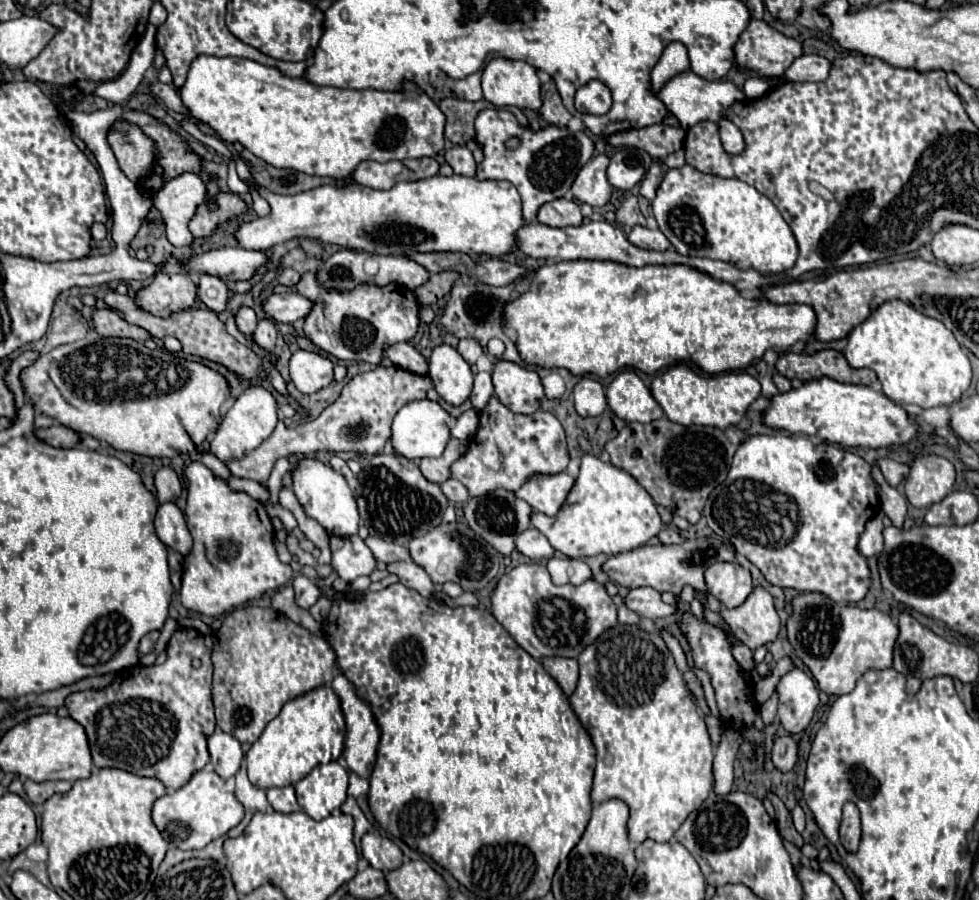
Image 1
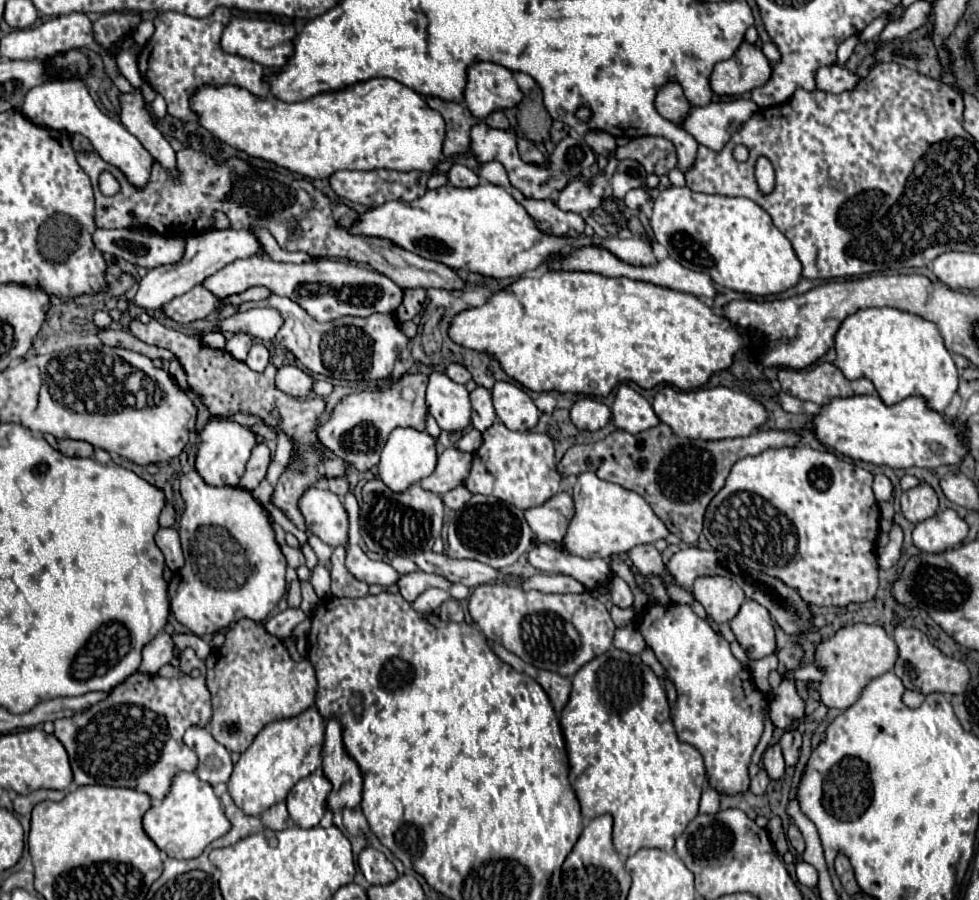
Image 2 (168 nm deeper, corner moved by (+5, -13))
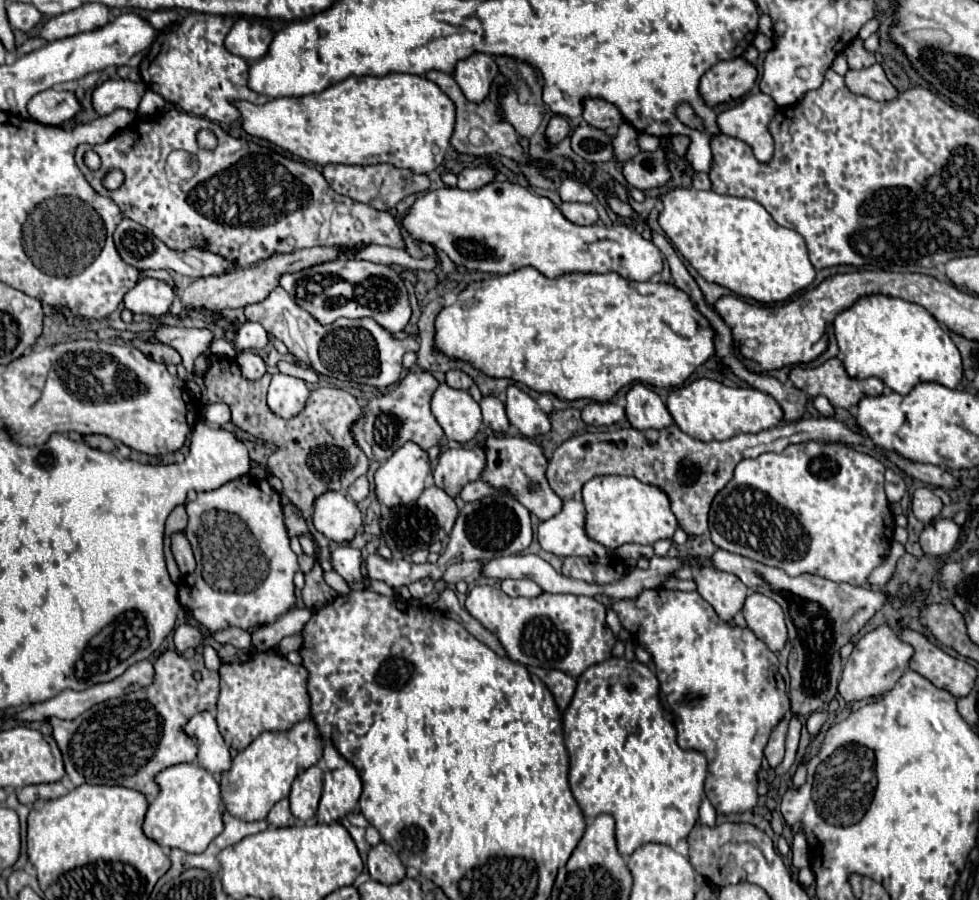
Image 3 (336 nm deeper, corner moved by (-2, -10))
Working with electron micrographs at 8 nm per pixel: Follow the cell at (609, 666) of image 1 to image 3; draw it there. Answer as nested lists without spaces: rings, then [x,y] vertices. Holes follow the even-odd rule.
[[[611,656],[609,660],[587,668],[579,680],[575,696],[563,714],[563,736],[571,758],[569,784],[585,818],[595,814],[611,814],[617,822],[617,848],[621,856],[631,856],[641,844],[659,842],[675,848],[675,844],[691,832],[699,816],[703,784],[707,776],[707,760],[697,750],[683,750],[677,744],[677,730],[665,718],[659,700],[659,680],[641,664]]]

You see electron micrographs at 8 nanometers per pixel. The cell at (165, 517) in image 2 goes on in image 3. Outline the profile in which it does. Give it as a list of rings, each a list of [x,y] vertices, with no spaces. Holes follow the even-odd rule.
[[[177,506],[177,508],[173,508],[173,512],[169,514],[169,518],[167,518],[167,524],[165,524],[165,542],[169,544],[169,536],[173,534],[173,532],[183,532],[185,530],[185,526],[187,526],[187,514],[185,514],[185,506]]]

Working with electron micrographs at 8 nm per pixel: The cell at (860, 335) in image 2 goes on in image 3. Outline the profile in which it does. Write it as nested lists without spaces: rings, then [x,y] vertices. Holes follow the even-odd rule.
[[[865,296],[859,298],[851,308],[843,310],[835,318],[835,338],[839,350],[843,354],[845,370],[851,378],[879,378],[883,380],[893,392],[907,396],[919,382],[937,382],[945,388],[957,388],[963,378],[961,354],[957,346],[951,342],[949,332],[919,304],[889,298],[889,296]]]

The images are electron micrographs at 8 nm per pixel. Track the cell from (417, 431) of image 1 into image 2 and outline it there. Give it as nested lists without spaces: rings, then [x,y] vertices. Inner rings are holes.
[[[398,427],[390,433],[388,443],[380,455],[378,479],[382,479],[382,483],[386,483],[386,487],[390,487],[390,491],[394,491],[394,493],[408,491],[410,485],[422,481],[424,477],[428,477],[434,471],[436,459],[438,459],[436,457],[436,441],[426,431]]]

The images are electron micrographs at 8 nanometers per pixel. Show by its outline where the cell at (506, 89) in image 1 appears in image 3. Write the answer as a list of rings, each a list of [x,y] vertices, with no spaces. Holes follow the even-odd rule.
[[[473,54],[467,60],[457,62],[453,78],[457,80],[459,88],[463,90],[469,102],[481,104],[491,90],[493,80],[497,78],[499,68],[489,54]]]

